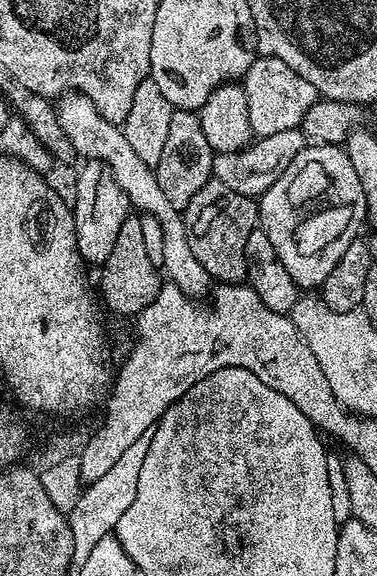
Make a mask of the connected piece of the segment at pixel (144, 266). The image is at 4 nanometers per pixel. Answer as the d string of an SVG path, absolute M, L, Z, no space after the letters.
M130 213L123 221L123 229L119 229L119 237L115 237L111 257L107 257L107 261L100 271L100 298L103 300L104 306L108 310L110 307L115 314L136 317L143 308L151 305L151 301L155 301L155 297L163 285L163 275L158 264L153 263L151 256L147 254L143 238L143 225L136 214Z

